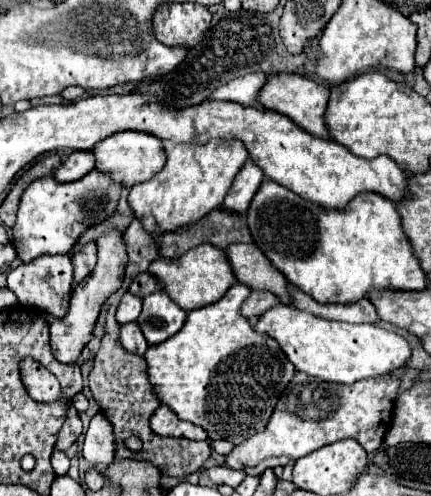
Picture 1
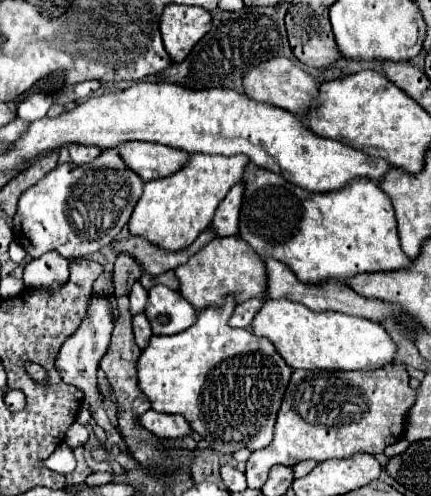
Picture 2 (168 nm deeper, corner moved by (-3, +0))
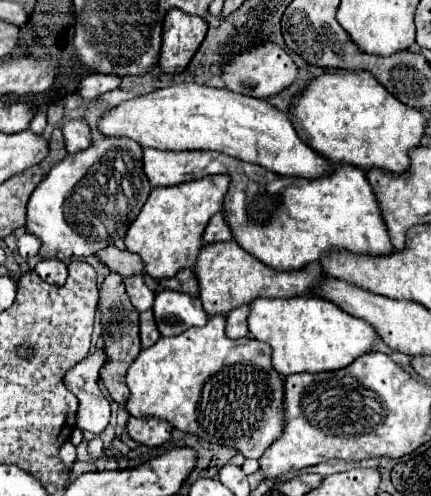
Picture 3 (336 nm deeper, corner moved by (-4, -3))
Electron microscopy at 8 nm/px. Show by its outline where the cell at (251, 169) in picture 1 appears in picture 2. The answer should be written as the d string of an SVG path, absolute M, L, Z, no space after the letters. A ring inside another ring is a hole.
M243 184L229 190L225 200L219 204L211 228L217 236L235 236L239 232L239 210L243 200Z

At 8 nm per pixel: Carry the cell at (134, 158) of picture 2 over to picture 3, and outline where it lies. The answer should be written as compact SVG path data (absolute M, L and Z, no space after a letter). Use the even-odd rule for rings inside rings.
M142 149L146 177L156 185L178 185L198 177L226 173L232 177L224 199L226 221L234 239L256 259L276 271L302 269L332 251L350 251L362 255L390 255L394 245L382 219L376 195L366 173L354 165L338 165L336 171L320 179L284 177L266 171L260 165L226 157L210 151L170 153L160 149Z

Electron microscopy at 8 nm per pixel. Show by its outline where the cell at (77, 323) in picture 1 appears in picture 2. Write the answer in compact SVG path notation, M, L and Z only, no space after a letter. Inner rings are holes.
M91 298L87 318L77 328L77 332L71 336L71 340L65 340L65 344L61 346L61 352L57 356L57 362L55 362L55 368L57 368L59 376L63 378L63 382L67 382L67 384L71 384L83 392L83 402L89 406L93 420L103 430L111 430L113 426L111 426L111 422L109 422L109 418L101 406L101 394L97 388L97 368L99 368L99 362L105 356L107 348L109 348L111 332L113 332L111 300L109 298Z

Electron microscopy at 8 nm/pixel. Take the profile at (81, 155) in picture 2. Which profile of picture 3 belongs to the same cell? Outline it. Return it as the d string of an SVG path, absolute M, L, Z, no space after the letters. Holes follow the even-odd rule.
M68 121L68 123L62 127L62 133L64 133L66 151L68 151L70 155L72 155L72 153L78 153L78 151L84 151L86 147L92 145L90 127L88 127L88 123L84 123L84 121Z

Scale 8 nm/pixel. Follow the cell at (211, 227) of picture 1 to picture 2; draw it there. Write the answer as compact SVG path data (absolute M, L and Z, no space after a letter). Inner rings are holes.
M205 230L195 240L195 244L189 246L189 250L183 250L179 254L155 248L151 242L147 242L147 240L139 238L139 236L133 236L133 238L123 240L123 242L113 242L111 248L115 250L117 256L119 254L129 254L131 258L135 258L143 266L143 270L147 274L161 274L161 272L177 268L179 264L185 264L197 250L201 250L201 246L205 246L213 238L215 238L215 234L211 230Z

